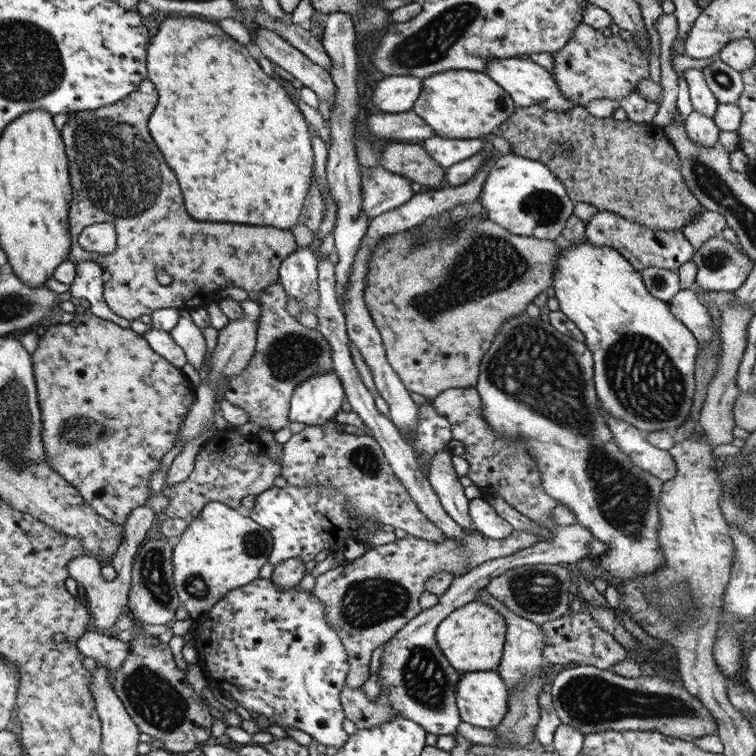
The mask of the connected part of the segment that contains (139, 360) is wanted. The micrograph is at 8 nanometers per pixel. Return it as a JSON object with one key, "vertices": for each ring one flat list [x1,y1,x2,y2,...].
{"vertices":[[82,311,75,313,71,321,59,323,45,328,45,333,38,339,36,349,30,354,34,383,36,386,36,399,40,410,40,437,47,457,47,466,56,474,59,474,77,493,83,498,85,504,101,516,103,520,109,520,115,525,122,525,135,507,146,505,146,501,153,496,156,484,159,481,157,470,161,468,161,458,167,451,173,448,174,438,179,430,185,413,192,403,194,387,181,370,167,362,160,354,157,354,142,337,129,327,120,327,109,320,89,316]]}

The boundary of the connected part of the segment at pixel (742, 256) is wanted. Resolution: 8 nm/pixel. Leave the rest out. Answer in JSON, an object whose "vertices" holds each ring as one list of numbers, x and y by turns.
{"vertices":[[717,234,694,249,690,258,697,267,694,285,697,291,737,290,754,266,752,258]]}

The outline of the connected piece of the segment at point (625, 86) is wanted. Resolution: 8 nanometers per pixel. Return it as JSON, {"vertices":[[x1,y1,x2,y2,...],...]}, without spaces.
{"vertices":[[577,24,572,38,555,53,550,74,560,93,577,106,583,107,594,98,621,100,634,90,639,80,649,76,648,60,637,48,635,40,621,40,615,30,611,36,603,36,600,30,587,24]]}

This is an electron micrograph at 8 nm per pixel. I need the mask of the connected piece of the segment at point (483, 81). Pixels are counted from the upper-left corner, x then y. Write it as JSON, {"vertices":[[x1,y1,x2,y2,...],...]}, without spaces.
{"vertices":[[445,70,422,79,420,85,421,92,413,103,412,112,429,125,436,136,448,139,483,138,484,134,496,132,496,128,515,110,511,97,484,72]]}

